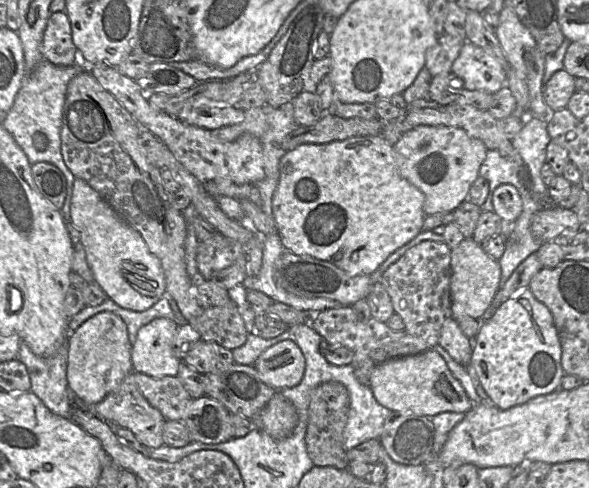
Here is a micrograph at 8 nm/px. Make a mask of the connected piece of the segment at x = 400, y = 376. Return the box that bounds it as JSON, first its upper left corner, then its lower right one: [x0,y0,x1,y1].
[369,348,474,417]

